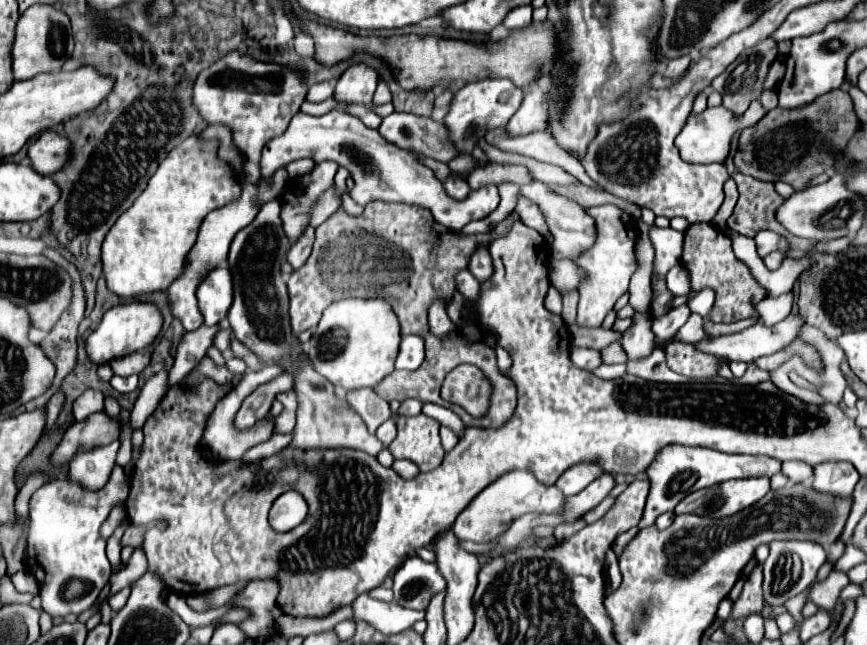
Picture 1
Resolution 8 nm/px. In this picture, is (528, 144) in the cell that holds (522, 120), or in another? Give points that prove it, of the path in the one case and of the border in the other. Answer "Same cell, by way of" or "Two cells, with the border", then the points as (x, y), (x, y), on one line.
Two cells, with the border (505, 127), (507, 135), (513, 138), (520, 137), (523, 135), (530, 135), (535, 131), (548, 131)

